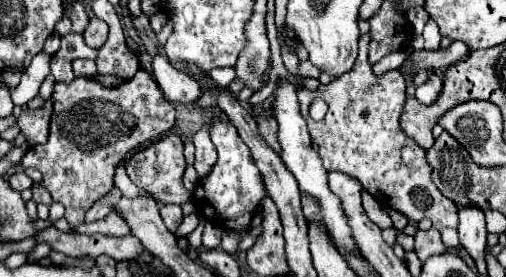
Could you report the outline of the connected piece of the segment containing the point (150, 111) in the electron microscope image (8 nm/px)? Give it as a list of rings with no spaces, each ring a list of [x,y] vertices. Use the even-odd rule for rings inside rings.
[[[139,69],[129,81],[117,87],[101,87],[101,83],[97,83],[95,77],[77,77],[71,83],[55,83],[51,103],[53,115],[47,143],[31,147],[23,155],[19,165],[23,169],[35,167],[43,173],[41,185],[51,193],[53,201],[65,207],[65,219],[75,229],[85,221],[85,213],[93,207],[93,203],[113,189],[113,175],[119,163],[125,161],[133,151],[147,147],[149,143],[155,143],[173,127],[175,109],[163,97],[155,79],[145,69]]]

